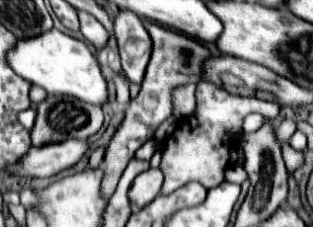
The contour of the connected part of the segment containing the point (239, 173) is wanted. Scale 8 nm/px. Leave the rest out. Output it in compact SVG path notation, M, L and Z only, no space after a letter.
M228 166L226 168L226 172L224 172L224 180L228 180L228 182L236 182L236 184L242 184L244 180L246 180L246 170L242 168L242 166Z

